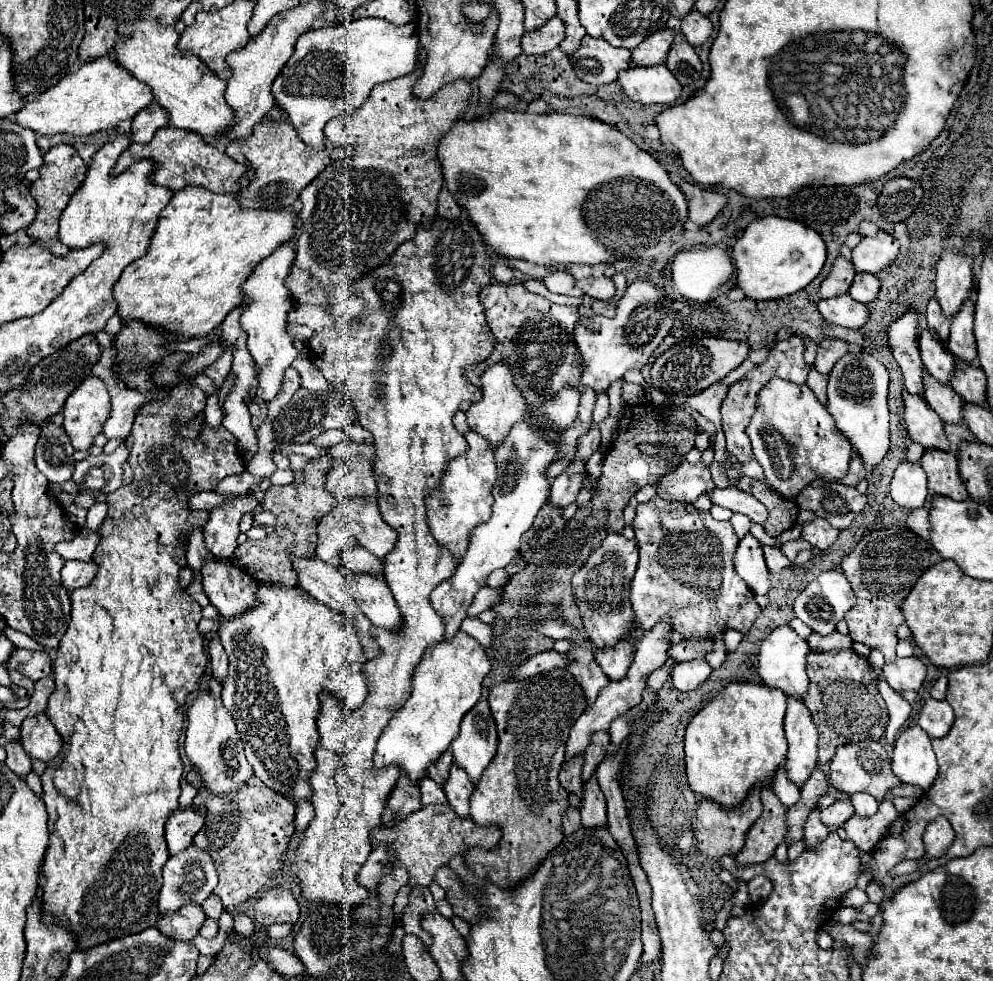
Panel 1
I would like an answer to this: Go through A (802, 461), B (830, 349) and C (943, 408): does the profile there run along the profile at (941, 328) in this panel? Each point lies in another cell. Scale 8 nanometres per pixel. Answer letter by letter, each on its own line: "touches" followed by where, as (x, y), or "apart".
A: apart
B: apart
C: apart

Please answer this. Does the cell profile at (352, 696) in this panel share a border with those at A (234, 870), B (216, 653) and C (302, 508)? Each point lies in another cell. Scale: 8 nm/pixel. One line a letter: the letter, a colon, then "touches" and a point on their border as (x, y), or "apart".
A: touches (274, 789)
B: touches (227, 657)
C: touches (277, 584)

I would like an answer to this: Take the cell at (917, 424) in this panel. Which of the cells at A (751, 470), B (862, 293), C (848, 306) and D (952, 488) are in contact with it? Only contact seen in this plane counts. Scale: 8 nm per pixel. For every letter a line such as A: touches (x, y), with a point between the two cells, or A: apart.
A: apart
B: apart
C: apart
D: touches (938, 449)

